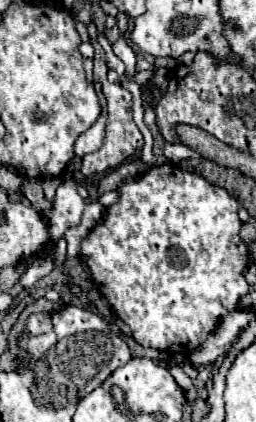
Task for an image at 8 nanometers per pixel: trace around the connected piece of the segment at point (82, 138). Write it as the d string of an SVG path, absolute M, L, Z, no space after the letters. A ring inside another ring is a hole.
M94 82L94 86L96 86L98 96L100 96L100 102L102 102L102 114L100 114L98 122L96 122L92 128L88 128L84 134L78 136L78 140L76 140L76 144L74 144L74 152L76 152L76 156L80 156L80 158L86 156L86 154L90 154L90 152L96 152L96 150L102 146L102 138L104 138L104 126L106 126L106 100L104 100L104 96L102 96L100 84Z

